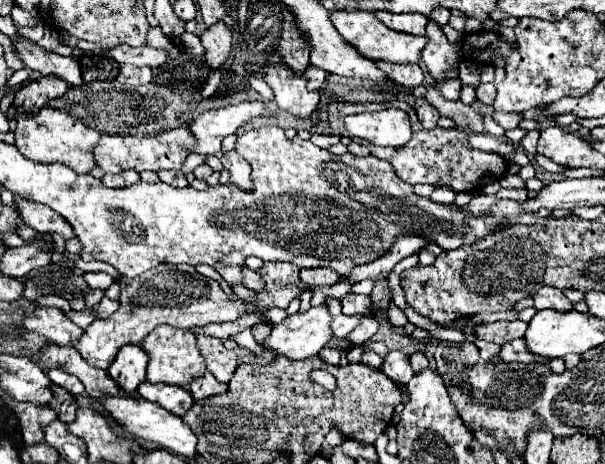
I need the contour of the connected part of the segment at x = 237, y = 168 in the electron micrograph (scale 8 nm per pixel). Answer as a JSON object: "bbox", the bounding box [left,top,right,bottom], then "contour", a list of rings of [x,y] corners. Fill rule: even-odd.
{"bbox":[220,151,252,189],"contour":[[[230,151],[222,155],[220,161],[230,171],[230,183],[236,183],[238,187],[244,187],[244,189],[252,189],[252,183],[250,183],[252,167],[242,155],[238,155],[236,151]]]}

